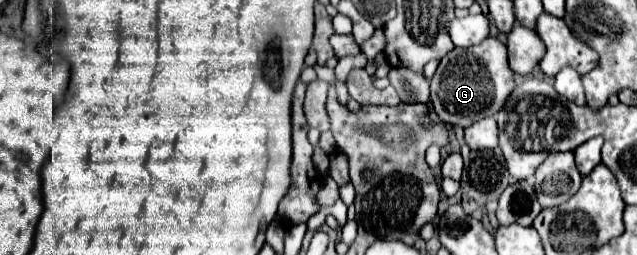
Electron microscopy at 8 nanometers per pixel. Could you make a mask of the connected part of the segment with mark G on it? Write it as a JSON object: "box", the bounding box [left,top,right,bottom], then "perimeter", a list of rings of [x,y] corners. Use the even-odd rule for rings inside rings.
{"box":[431,37,515,127],"perimeter":[[[487,37],[483,43],[467,49],[455,47],[441,59],[431,79],[431,103],[443,123],[469,127],[485,115],[495,115],[507,101],[513,87],[515,81],[507,63],[507,47],[493,37]]]}

